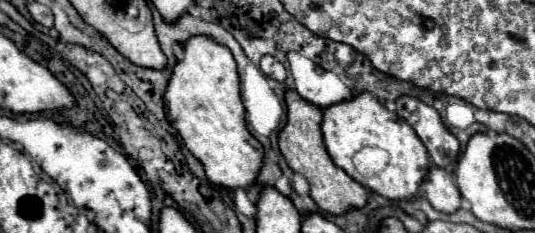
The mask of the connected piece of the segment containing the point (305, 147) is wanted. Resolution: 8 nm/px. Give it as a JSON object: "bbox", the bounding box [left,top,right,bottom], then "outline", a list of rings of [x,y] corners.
{"bbox":[279,89,367,215],"outline":[[[293,89],[285,91],[285,105],[287,105],[287,125],[279,131],[279,149],[287,165],[309,181],[311,197],[315,199],[319,209],[333,215],[341,215],[351,207],[363,207],[367,201],[367,189],[353,177],[349,177],[341,167],[337,167],[325,149],[321,135],[321,119],[323,119],[321,109],[303,99]]]}

